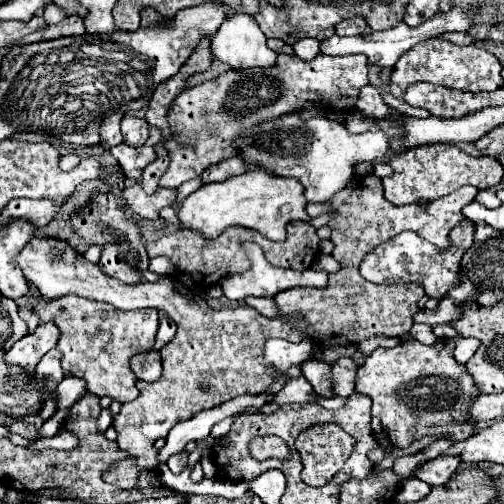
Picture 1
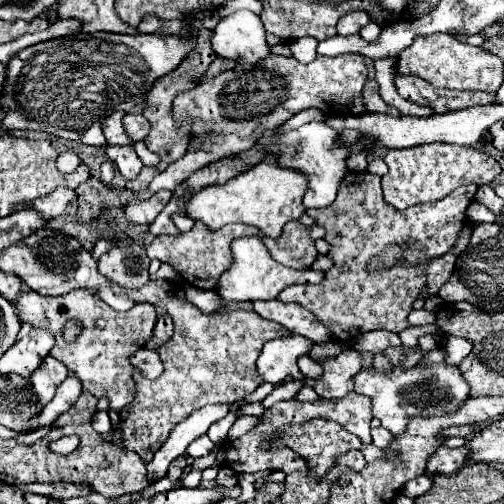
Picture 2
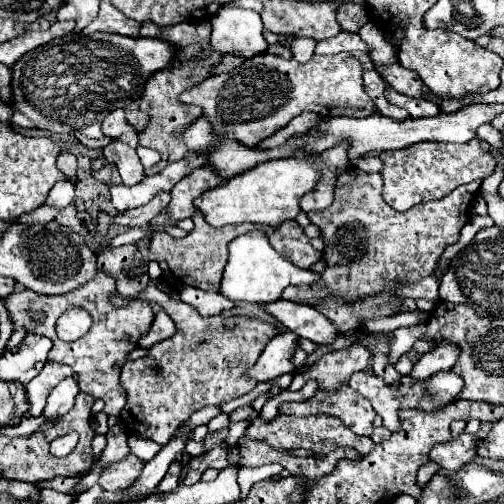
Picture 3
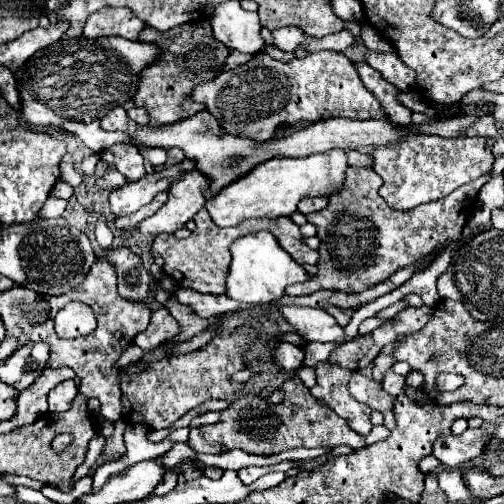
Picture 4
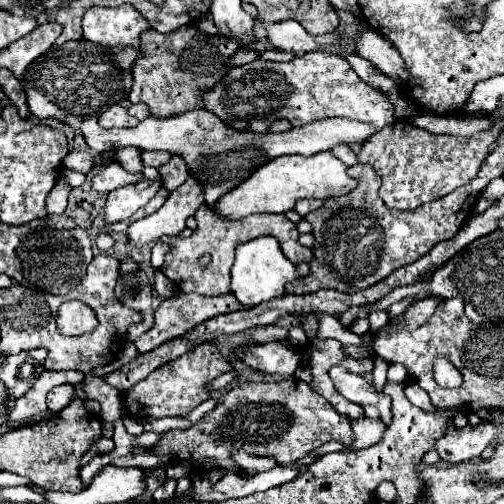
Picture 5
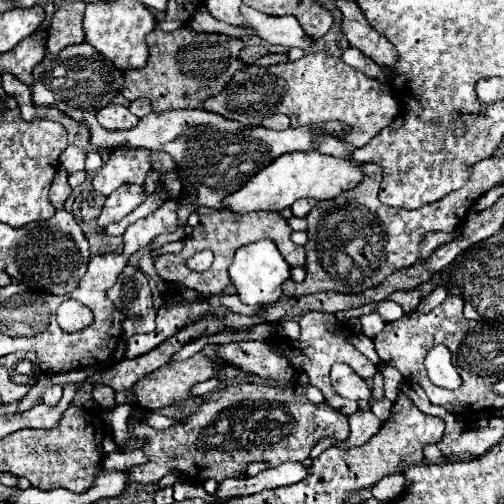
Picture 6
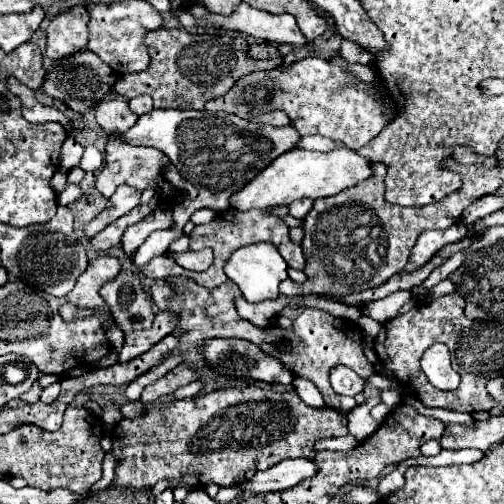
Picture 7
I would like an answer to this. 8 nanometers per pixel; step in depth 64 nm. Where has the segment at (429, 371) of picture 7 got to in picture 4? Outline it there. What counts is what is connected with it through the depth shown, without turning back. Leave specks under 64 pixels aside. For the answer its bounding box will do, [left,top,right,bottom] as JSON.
[436,373,462,390]

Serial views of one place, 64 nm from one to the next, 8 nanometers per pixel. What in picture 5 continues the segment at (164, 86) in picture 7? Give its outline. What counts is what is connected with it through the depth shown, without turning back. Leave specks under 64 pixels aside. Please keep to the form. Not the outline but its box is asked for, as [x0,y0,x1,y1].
[128,24,240,118]

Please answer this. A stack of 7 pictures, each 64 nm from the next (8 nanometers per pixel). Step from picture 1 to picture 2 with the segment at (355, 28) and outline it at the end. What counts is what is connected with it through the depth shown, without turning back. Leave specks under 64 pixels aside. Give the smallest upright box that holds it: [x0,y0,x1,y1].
[338,10,370,36]

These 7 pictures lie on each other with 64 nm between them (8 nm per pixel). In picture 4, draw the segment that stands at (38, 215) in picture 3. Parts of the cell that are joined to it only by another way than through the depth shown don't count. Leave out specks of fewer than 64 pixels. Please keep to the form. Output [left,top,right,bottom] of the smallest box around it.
[40,196,66,218]

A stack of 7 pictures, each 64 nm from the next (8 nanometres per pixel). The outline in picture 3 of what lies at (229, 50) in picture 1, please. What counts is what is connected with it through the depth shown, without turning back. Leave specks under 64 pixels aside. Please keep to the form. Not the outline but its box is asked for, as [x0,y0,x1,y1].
[210,4,268,58]

